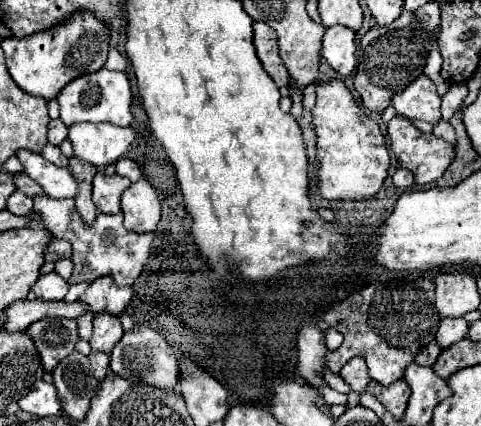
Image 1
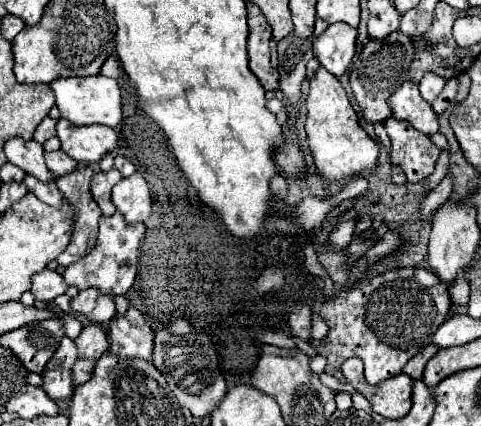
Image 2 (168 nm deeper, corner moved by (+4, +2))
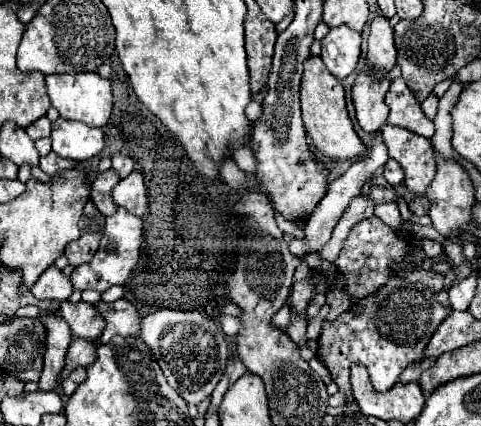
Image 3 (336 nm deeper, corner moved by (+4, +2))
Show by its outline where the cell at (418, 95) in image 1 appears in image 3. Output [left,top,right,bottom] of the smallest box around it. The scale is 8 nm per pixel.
[385,78,435,138]

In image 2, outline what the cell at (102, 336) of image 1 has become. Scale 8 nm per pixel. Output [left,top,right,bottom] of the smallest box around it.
[75,324,109,360]

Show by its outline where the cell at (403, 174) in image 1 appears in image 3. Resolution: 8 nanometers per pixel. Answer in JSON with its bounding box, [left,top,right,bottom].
[383,160,403,186]

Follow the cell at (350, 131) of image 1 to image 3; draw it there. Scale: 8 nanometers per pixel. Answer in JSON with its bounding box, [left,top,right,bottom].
[301,56,367,158]

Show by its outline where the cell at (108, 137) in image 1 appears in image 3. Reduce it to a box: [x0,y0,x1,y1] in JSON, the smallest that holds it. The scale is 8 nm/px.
[51,118,105,162]

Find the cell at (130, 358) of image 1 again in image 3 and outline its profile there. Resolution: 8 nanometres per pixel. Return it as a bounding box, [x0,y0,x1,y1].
[95,300,141,344]

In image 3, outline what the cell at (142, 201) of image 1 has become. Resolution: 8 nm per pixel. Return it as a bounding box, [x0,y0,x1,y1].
[112,170,147,216]

